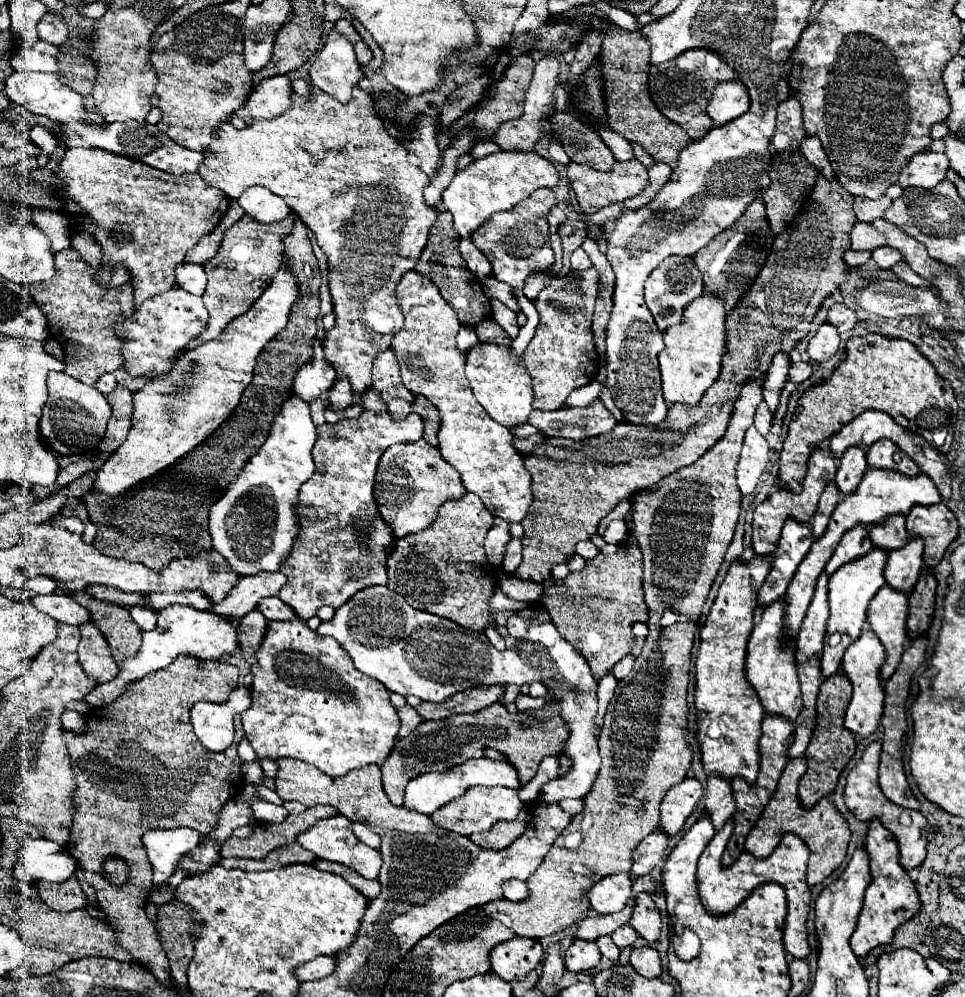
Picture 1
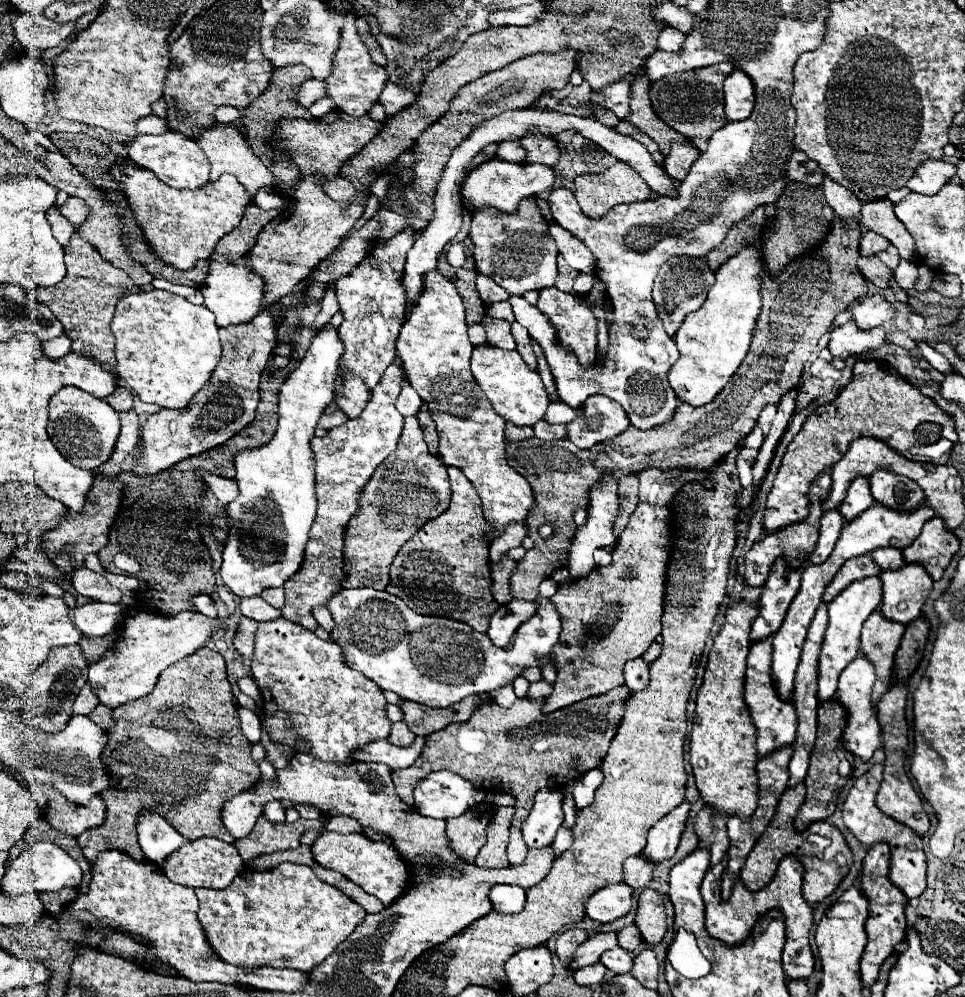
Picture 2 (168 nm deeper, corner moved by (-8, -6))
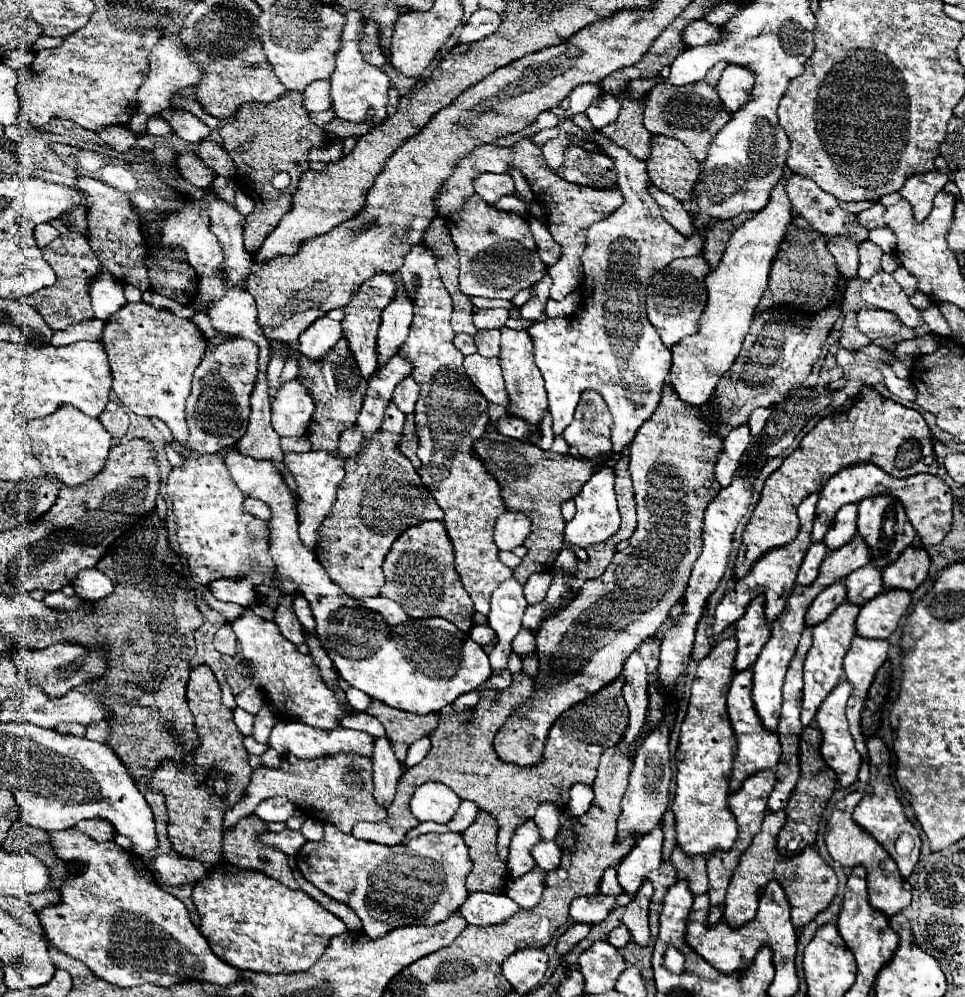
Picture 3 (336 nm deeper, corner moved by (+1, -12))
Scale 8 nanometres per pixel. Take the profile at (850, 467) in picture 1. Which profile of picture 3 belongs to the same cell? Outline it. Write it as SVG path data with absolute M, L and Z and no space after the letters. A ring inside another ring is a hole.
M857 504L843 506L837 512L835 522L831 524L831 528L823 540L829 550L837 550L839 546L845 546L847 542L851 542L851 538L857 534L855 518L857 518Z

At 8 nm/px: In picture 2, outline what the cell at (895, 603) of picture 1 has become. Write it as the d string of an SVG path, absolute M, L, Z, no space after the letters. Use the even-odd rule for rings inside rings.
M876 608L876 612L872 612L872 616L864 622L860 648L876 668L878 678L872 692L874 702L878 702L880 696L890 688L892 672L894 672L894 658L896 658L900 640L904 636L904 630L906 626L884 620L884 616L880 616L880 608Z

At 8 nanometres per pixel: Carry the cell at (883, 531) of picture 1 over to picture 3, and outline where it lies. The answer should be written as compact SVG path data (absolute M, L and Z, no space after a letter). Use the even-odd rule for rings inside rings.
M871 564L851 572L843 580L843 584L845 584L845 590L847 590L845 602L851 602L855 606L863 606L865 602L869 602L871 598L875 598L883 592L881 570L871 566Z

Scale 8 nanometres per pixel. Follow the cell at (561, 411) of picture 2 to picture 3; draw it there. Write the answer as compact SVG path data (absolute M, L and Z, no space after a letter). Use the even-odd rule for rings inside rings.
M499 418L495 422L495 430L501 432L503 436L511 436L511 438L529 438L529 426L525 424L525 420L519 418Z

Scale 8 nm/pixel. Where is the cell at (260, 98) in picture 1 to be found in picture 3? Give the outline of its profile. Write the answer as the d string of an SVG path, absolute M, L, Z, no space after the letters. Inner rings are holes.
M315 80L307 86L303 92L303 106L307 112L321 112L331 108L331 96L329 96L329 80Z

